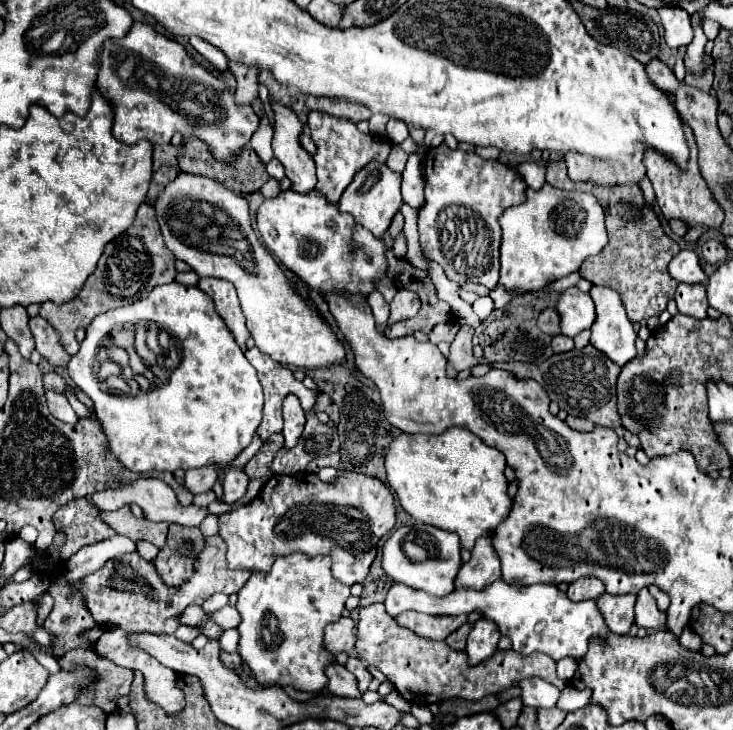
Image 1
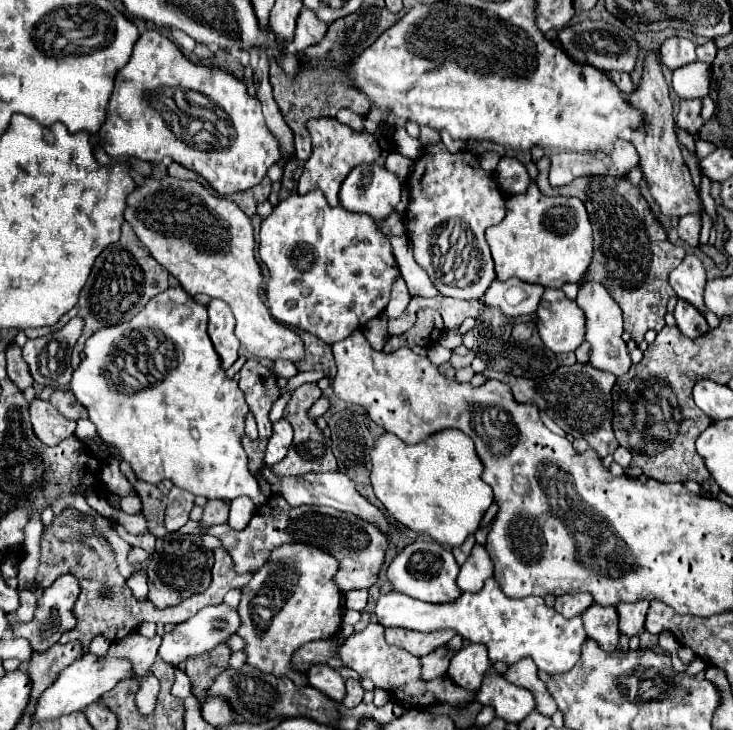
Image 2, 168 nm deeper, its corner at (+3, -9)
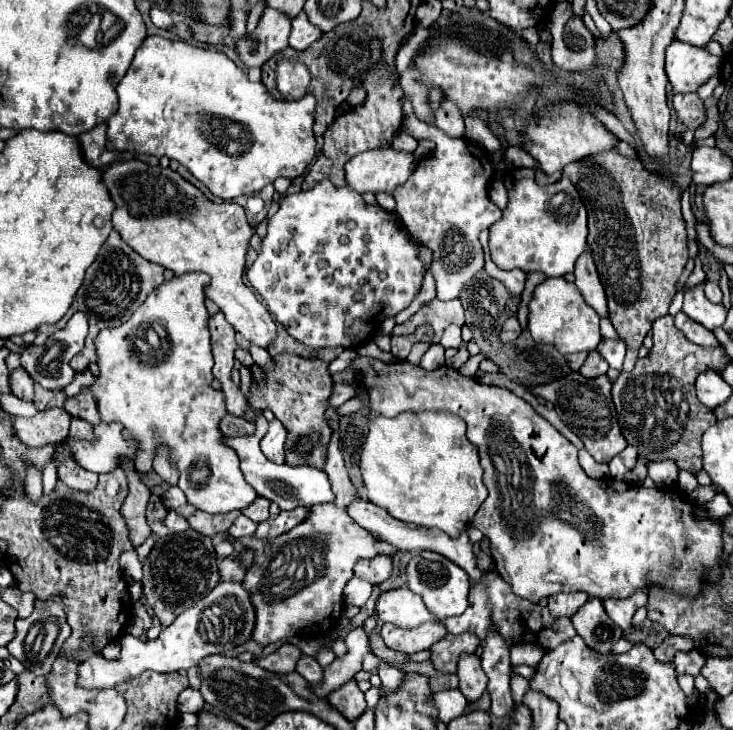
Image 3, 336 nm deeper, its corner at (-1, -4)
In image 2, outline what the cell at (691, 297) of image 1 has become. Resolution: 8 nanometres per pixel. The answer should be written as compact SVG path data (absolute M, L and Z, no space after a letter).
M681 298L677 300L673 316L675 316L675 322L677 322L679 330L687 338L697 338L697 336L701 336L709 330L705 316L695 306L689 306L689 302L681 302Z

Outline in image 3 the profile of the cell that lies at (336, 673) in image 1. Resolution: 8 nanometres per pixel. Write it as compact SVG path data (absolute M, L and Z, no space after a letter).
M301 655L299 661L297 661L297 665L295 665L295 671L301 673L301 677L305 677L307 683L311 683L311 685L319 685L321 683L323 669L319 667L319 663L313 657Z

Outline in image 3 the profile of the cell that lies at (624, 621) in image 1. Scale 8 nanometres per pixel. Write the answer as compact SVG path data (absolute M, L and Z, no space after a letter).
M587 599L587 603L571 617L577 635L597 653L609 653L609 649L621 639L623 631L619 625L613 625L605 613L599 599Z

